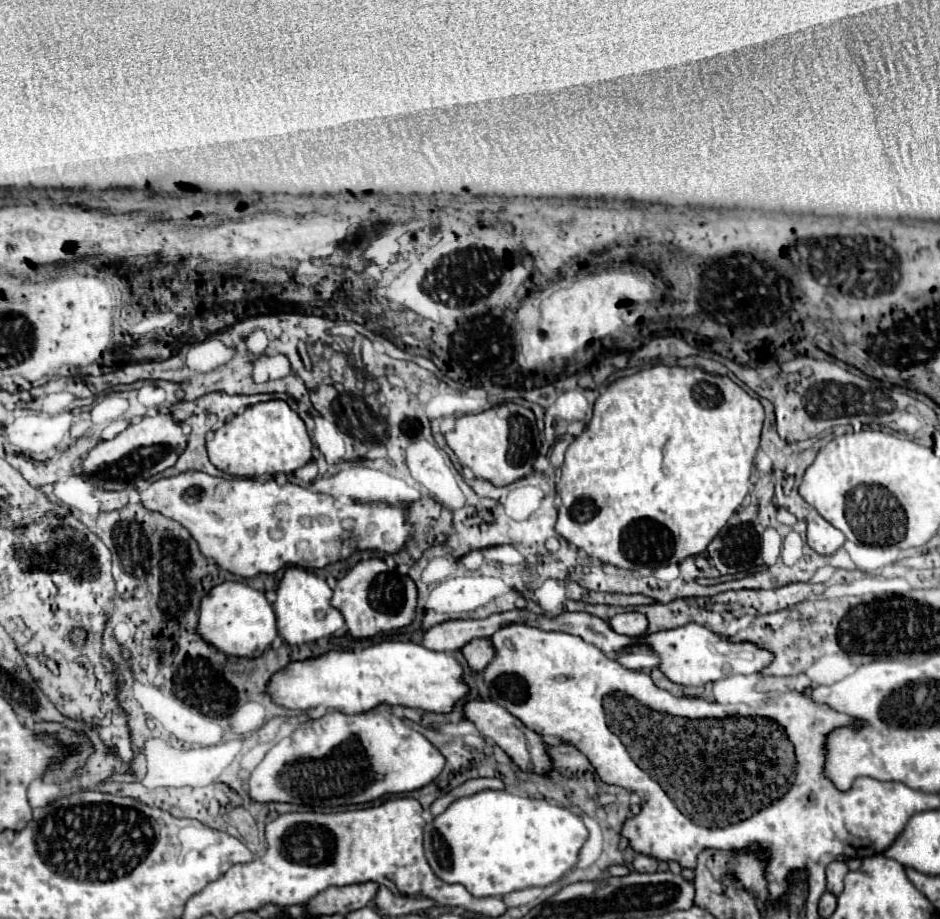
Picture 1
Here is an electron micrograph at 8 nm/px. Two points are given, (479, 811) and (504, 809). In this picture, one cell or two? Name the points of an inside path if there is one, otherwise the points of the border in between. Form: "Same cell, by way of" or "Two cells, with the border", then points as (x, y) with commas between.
Same cell, by way of (492, 808)

